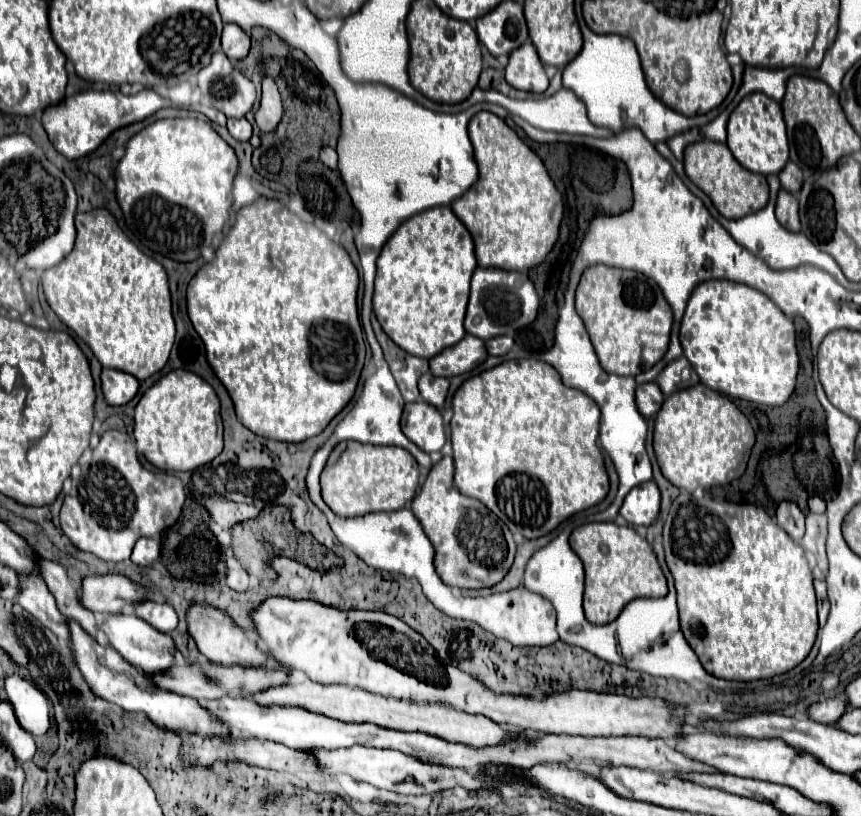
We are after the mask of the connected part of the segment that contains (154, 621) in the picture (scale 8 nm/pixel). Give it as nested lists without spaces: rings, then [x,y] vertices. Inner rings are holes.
[[[139,602],[133,604],[133,608],[139,618],[143,618],[147,624],[151,624],[155,630],[163,634],[169,634],[177,628],[177,614],[173,606],[167,602]]]

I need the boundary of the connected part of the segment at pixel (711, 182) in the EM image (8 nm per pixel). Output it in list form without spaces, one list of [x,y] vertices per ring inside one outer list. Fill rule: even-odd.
[[[701,140],[701,142],[689,144],[685,148],[685,172],[687,172],[689,180],[697,188],[701,188],[711,198],[715,208],[727,218],[733,218],[733,220],[743,218],[743,216],[763,208],[769,200],[767,180],[761,174],[755,174],[755,172],[749,172],[747,168],[743,168],[735,160],[731,150],[721,142]]]

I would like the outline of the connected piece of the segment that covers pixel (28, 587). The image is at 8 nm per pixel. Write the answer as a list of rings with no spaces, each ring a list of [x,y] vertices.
[[[31,572],[31,576],[17,576],[19,578],[19,594],[17,604],[23,606],[31,616],[35,616],[43,626],[47,626],[63,644],[69,646],[69,628],[67,618],[61,616],[57,610],[55,598],[47,590],[43,578],[37,572]]]

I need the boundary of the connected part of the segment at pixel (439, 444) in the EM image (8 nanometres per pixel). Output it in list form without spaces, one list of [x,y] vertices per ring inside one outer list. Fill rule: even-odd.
[[[423,400],[405,404],[401,426],[405,436],[427,454],[439,452],[447,440],[441,412]]]

